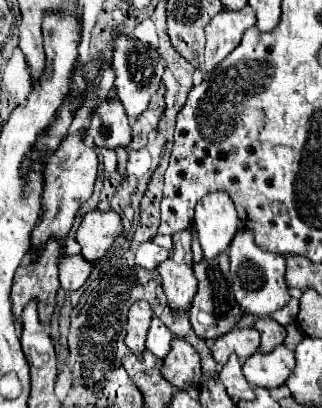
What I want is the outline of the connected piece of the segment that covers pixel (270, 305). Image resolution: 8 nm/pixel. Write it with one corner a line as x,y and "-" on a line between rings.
248,227
238,229
236,237
232,239
228,247
230,257
230,275
232,275
232,289
236,295
236,301
244,311
256,313
258,317
268,317
278,307
284,307
288,303
288,285
284,283
284,267
286,261
282,255
270,253
256,245
254,235

